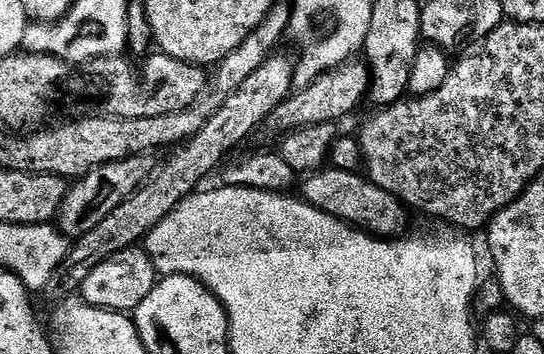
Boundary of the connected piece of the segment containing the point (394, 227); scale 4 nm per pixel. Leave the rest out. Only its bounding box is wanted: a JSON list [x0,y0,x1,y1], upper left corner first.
[301,167,408,238]

